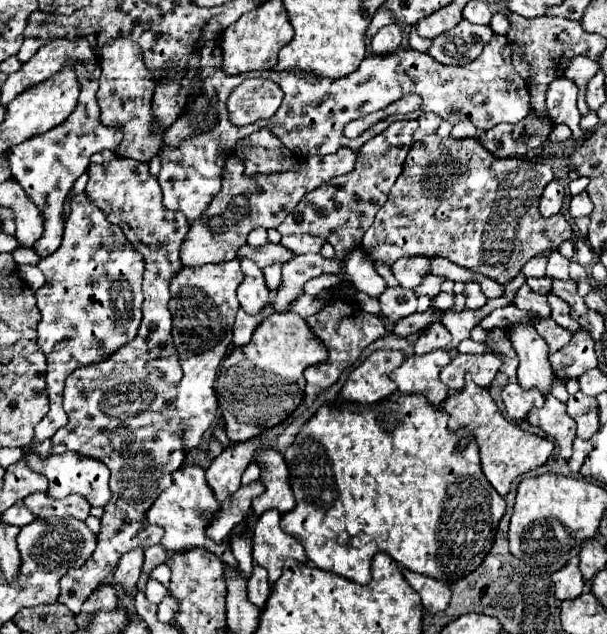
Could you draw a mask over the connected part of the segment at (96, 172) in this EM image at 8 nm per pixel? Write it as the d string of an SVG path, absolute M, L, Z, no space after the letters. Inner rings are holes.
M116 157L116 159L106 161L106 163L100 163L100 165L98 165L98 163L92 163L92 165L88 167L88 185L86 185L86 193L88 193L90 201L92 201L94 205L98 205L98 207L108 215L110 223L118 223L118 225L122 227L122 231L126 233L126 237L130 239L130 243L134 245L134 249L140 249L140 253L146 257L146 273L144 273L144 283L142 283L142 289L144 289L142 313L144 313L144 317L142 317L142 325L140 325L138 337L136 337L130 345L124 345L124 349L118 349L118 353L114 353L114 357L110 357L108 361L102 361L102 363L98 363L98 365L80 367L80 369L76 369L76 371L66 379L66 387L64 387L64 409L66 409L66 413L68 413L68 425L59 429L54 437L52 437L52 448L50 452L47 454L39 454L41 459L45 459L51 455L62 454L66 451L74 451L80 453L80 455L94 457L94 459L106 463L108 469L110 469L110 473L112 473L112 477L110 477L110 491L112 491L112 497L110 497L108 505L104 507L102 529L100 529L100 533L98 533L98 547L96 547L96 551L92 553L90 561L86 561L86 565L84 565L82 569L70 569L70 573L66 573L66 577L62 577L62 581L60 581L62 593L60 593L60 597L58 597L58 603L66 605L72 613L78 613L80 607L82 607L82 603L90 597L90 593L116 569L118 559L122 557L122 553L126 553L126 549L134 549L134 545L150 547L150 545L160 543L160 539L162 539L162 535L164 535L164 533L162 533L162 527L150 525L150 523L146 521L146 511L154 505L154 501L158 499L158 495L160 495L166 487L172 485L172 473L174 473L176 469L180 469L182 463L184 463L184 459L186 459L186 449L184 449L184 443L182 443L184 431L182 431L182 427L180 427L182 421L180 421L180 417L176 415L176 407L174 407L174 401L176 401L176 387L178 387L178 383L180 383L180 379L182 379L182 367L180 367L178 351L176 351L174 339L172 339L172 315L170 315L170 311L168 311L168 301L170 301L170 281L172 281L172 277L182 269L182 261L180 261L180 257L178 257L178 249L180 249L182 237L184 237L184 235L188 233L188 229L190 229L190 223L188 223L188 219L186 219L182 213L174 213L174 211L168 211L168 209L164 207L164 203L162 203L162 189L160 189L160 185L158 185L156 177L150 177L148 165L142 165L140 161L134 161L134 159L118 159L118 157Z

